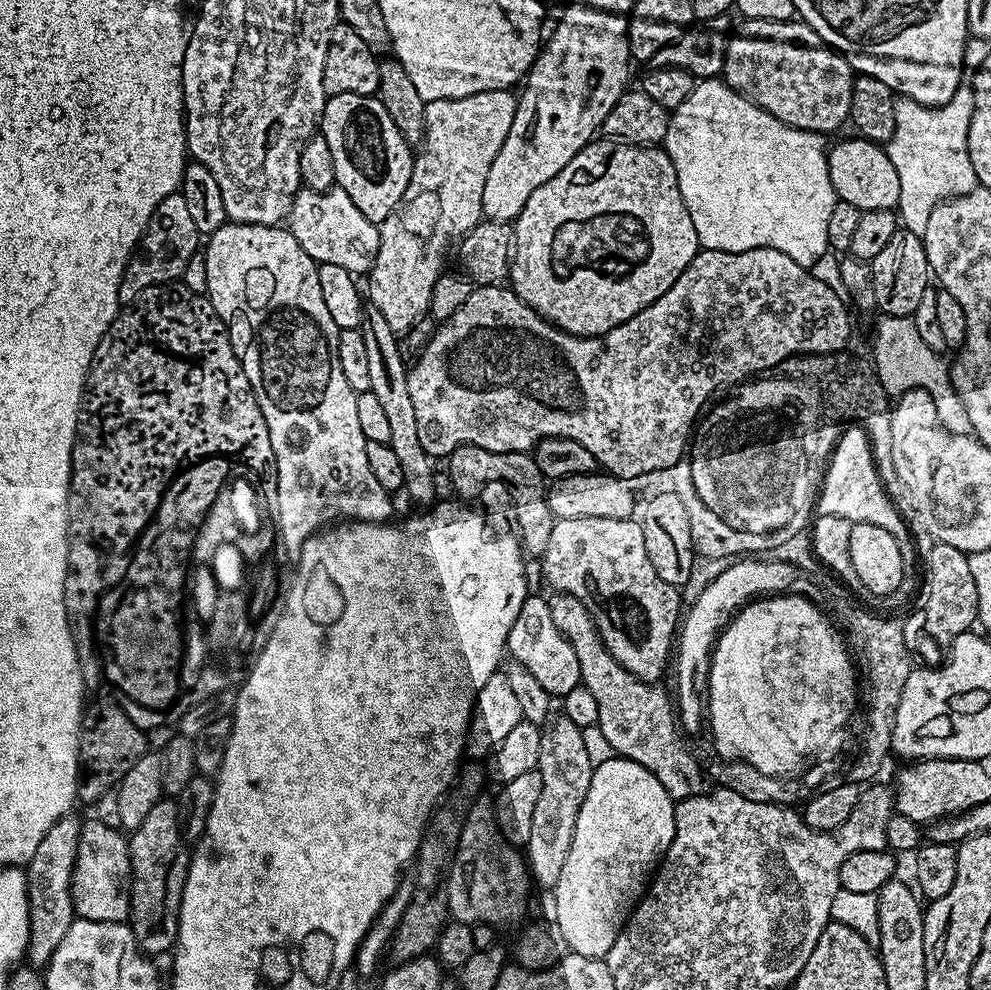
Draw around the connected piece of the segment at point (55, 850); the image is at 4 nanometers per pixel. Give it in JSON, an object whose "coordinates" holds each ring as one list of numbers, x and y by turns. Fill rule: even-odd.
{"coordinates":[[76,814,58,818,58,822,54,822,54,826,46,830,46,838,38,842,38,850,34,850,34,854,26,865,28,909,30,910,30,938,26,960,37,970,47,969,49,962,54,958,54,950,58,950,62,938,66,938,66,930,70,930,74,919,72,875,78,854,81,823,81,817,76,817]]}

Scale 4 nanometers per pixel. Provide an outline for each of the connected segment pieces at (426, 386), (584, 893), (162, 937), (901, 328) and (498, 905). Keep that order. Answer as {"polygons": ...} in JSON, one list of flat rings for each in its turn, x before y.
{"polygons":[[[701,248,696,257,686,266,686,270,646,310,634,314,626,322,614,326,604,336,571,336,556,328,536,313,522,298,518,298,511,287,499,284,486,284,473,287,470,298,462,302,462,306,450,318,439,321,436,333,426,342,420,351,420,357,408,369,408,385,410,386,410,403,414,405,414,415,418,421,418,442,422,450,433,458,446,458,459,444,482,446,482,450,495,452,527,452,535,449,539,440,546,438,570,438,574,442,582,442,590,454,594,454,597,465,603,471,619,476,622,480,635,481,635,476,648,476,651,472,660,472,663,468,675,469,681,463,690,440,690,433,703,413,709,400,725,386,741,383,755,378,770,368,777,368,784,360,801,356,826,356,840,354,848,344,848,335,852,332,852,324,848,321,849,305,834,294,827,279,819,280,807,268,798,266,794,258,782,254,782,250,773,248,755,248,741,252,726,250,710,250]],[[613,758,593,767,590,790,586,790,582,810,578,810,570,855,554,889,554,919,566,938,569,952,595,960,607,957,610,946,614,946,614,938,618,938,632,915,632,909,640,903,660,861,667,854,675,829,676,804,672,795,664,789,662,782,658,782,658,778,654,778,654,774,650,774,650,770,646,770,646,766,638,766,638,762,633,760]],[[162,798,154,802,150,814,142,822,142,826,131,829,128,836,128,849,130,850,130,862,132,863,132,910,130,913,130,927,136,935,136,944,145,957,156,958,163,952,171,953,176,946,178,934,178,922,180,921,180,903,184,893,184,883,188,873,188,861,190,848,180,834,178,822,178,806,175,799]],[[884,316,880,318,874,340,874,372,889,397,898,398,912,388,924,388,935,402,940,424,948,432,965,435,971,431,969,415,952,388,950,370,941,361,941,355,930,350,918,332,916,321,909,316]],[[481,793,467,814,456,857,448,871,448,910,451,919,471,925,501,926,523,914,528,904,530,873,525,857,516,852,519,852,517,845,504,839,498,826,493,797,489,793]]]}

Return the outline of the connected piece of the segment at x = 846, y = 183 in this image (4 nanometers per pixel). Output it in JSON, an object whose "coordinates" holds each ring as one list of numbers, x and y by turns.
{"coordinates":[[855,138,828,148,830,182,839,199,858,206,861,212,895,209,900,203,900,179,894,162,890,162,887,151,870,140]]}

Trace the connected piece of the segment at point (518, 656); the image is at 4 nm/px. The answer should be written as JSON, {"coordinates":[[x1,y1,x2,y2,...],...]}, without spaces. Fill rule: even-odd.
{"coordinates":[[529,595,526,602,522,602,522,610,518,610,518,618,514,618,514,626,510,626,508,635,507,653,511,659,518,661,530,674,542,690,546,690,554,698,562,698,574,690,574,686,580,683,580,667,578,666,578,654,574,654,574,646,566,642,562,636,562,630,554,626,550,618,550,606,542,595]]}

